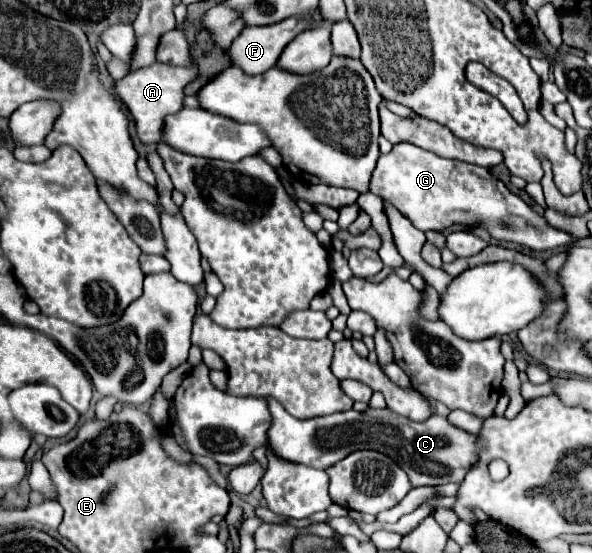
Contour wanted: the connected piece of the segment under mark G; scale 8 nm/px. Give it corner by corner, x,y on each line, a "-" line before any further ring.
408,142
396,144
390,154
378,158
370,190
390,200
422,232
444,230
450,224
476,226
488,230
494,240
516,242
536,252
564,248
576,242
572,234
550,226
542,214
534,212
518,194
510,192
488,168
448,160

